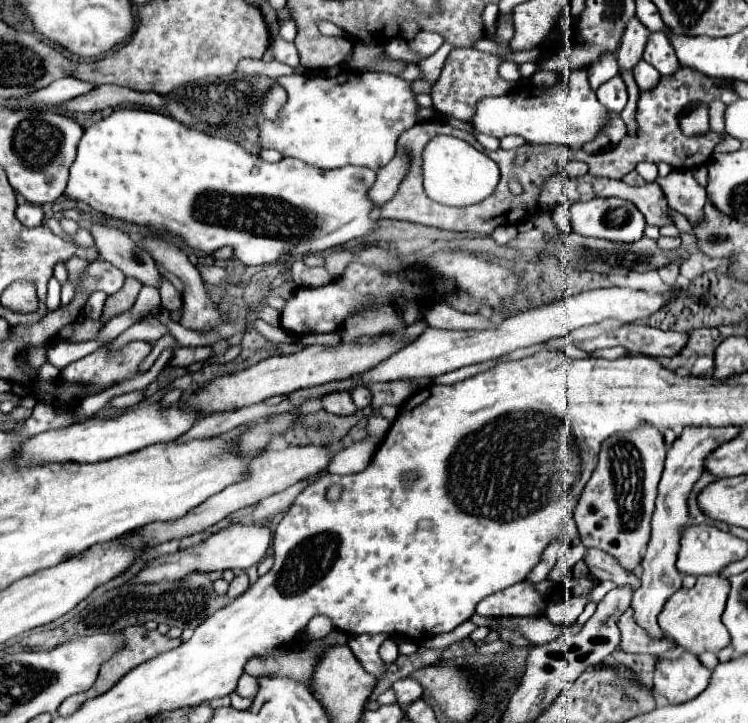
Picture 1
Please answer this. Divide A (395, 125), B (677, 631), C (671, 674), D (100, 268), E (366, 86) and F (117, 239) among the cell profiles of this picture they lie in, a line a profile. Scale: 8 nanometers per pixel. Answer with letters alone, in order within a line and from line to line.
A E
B
C
D
F

